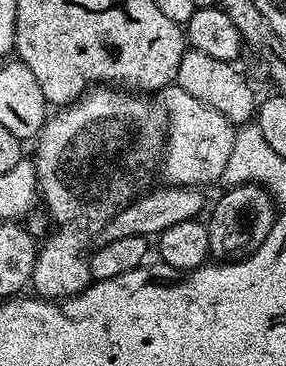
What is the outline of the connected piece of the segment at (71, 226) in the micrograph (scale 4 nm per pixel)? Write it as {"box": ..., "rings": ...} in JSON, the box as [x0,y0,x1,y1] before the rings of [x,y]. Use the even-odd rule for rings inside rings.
{"box":[29,87,169,301],"rings":[[[95,87],[86,95],[79,98],[78,101],[62,106],[58,111],[52,112],[48,116],[46,125],[43,126],[42,131],[37,138],[39,146],[35,149],[35,157],[33,156],[33,164],[35,167],[35,174],[39,180],[39,191],[41,194],[42,204],[47,204],[47,213],[51,216],[51,221],[55,224],[55,230],[47,237],[47,242],[38,246],[38,253],[36,255],[36,263],[33,267],[31,279],[29,282],[30,288],[33,290],[34,296],[42,297],[44,301],[68,301],[73,295],[83,293],[90,285],[93,284],[91,280],[91,272],[89,271],[89,263],[87,262],[89,250],[92,248],[96,235],[105,227],[107,221],[119,216],[119,210],[124,209],[125,206],[134,201],[137,196],[135,185],[143,185],[151,177],[151,172],[160,168],[161,162],[165,157],[165,146],[167,143],[167,135],[169,129],[169,118],[158,104],[155,105],[150,101],[150,96],[140,95],[135,91],[116,91],[111,87]]]}

